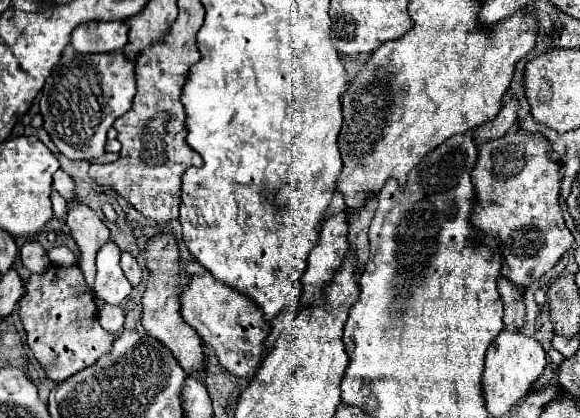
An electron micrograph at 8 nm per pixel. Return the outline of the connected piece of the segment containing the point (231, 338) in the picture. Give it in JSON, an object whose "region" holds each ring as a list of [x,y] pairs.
{"region":[[[207,271],[201,277],[193,277],[189,287],[181,295],[183,319],[201,335],[201,339],[215,347],[219,363],[233,375],[251,379],[259,369],[265,355],[265,339],[271,333],[271,325],[263,321],[261,309],[243,293],[213,279]]]}

